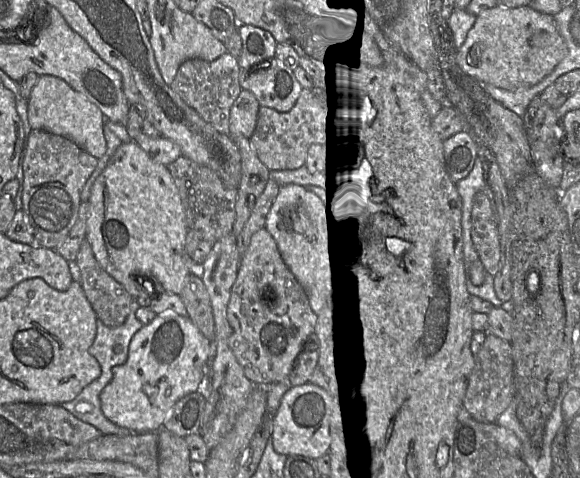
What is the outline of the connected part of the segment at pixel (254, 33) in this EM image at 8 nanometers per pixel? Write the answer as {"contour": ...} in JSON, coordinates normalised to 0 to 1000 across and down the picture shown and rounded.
{"contour":[[[412,52],[417,105],[409,121],[416,144],[433,140],[474,119],[478,86],[467,69],[436,52]]]}

